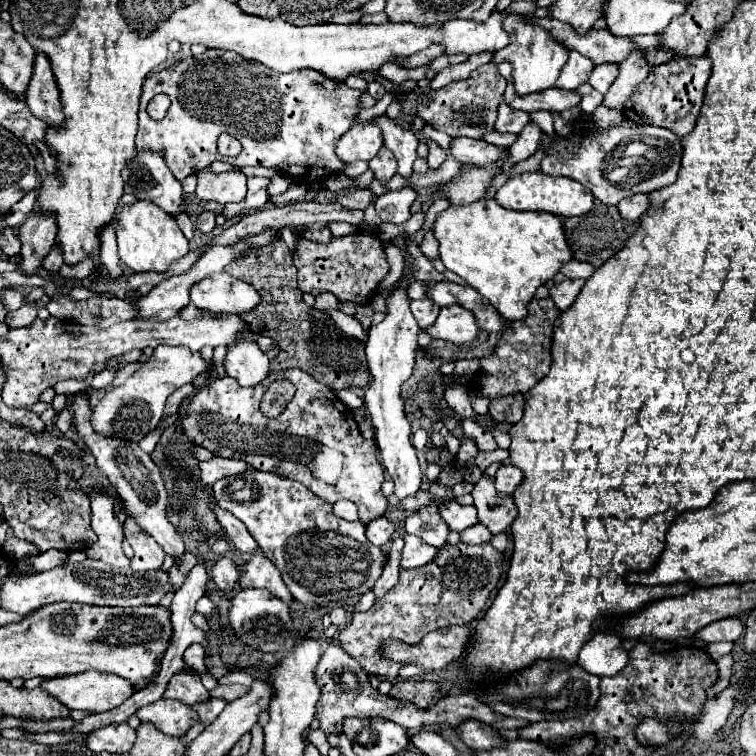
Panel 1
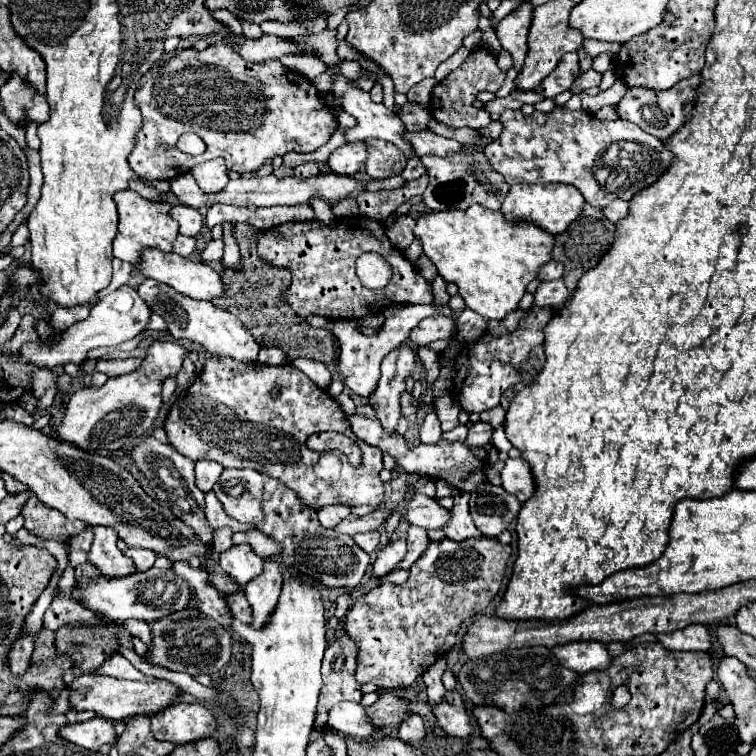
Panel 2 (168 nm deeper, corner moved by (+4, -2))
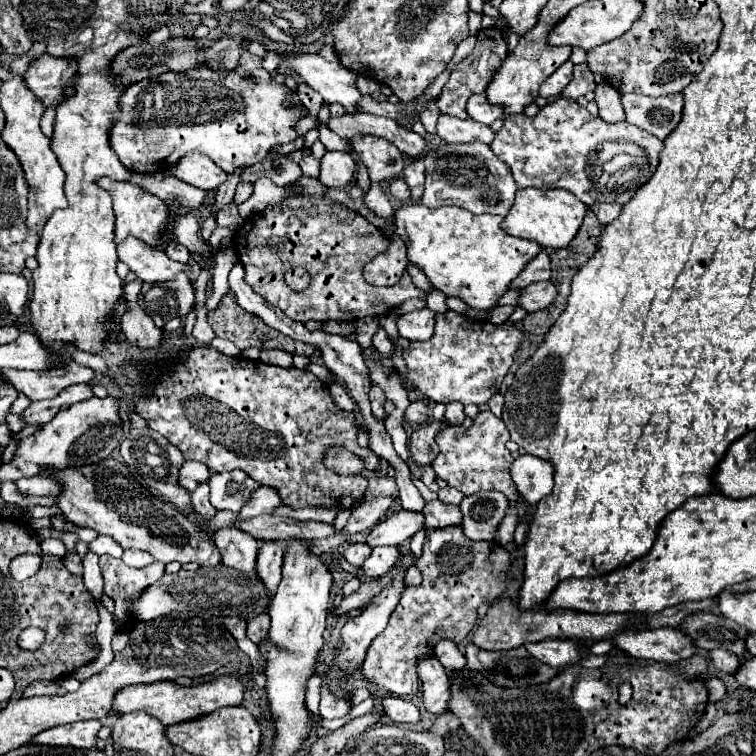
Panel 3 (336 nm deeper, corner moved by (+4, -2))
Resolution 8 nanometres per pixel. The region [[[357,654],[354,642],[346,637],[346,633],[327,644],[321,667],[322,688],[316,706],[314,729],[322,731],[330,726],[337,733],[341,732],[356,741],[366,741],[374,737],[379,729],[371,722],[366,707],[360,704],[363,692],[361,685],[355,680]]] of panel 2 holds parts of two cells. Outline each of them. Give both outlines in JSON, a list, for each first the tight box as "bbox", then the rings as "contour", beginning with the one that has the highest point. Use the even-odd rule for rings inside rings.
[{"bbox":[315,633,363,730],"contour":[[[346,633],[327,644],[322,661],[322,688],[318,696],[315,730],[328,726],[329,710],[343,701],[361,703],[363,692],[355,680],[358,651]]]},{"bbox":[328,701,379,741],"contour":[[[343,701],[329,710],[328,726],[356,741],[366,741],[374,737],[379,729],[371,722],[366,707],[360,703]]]}]

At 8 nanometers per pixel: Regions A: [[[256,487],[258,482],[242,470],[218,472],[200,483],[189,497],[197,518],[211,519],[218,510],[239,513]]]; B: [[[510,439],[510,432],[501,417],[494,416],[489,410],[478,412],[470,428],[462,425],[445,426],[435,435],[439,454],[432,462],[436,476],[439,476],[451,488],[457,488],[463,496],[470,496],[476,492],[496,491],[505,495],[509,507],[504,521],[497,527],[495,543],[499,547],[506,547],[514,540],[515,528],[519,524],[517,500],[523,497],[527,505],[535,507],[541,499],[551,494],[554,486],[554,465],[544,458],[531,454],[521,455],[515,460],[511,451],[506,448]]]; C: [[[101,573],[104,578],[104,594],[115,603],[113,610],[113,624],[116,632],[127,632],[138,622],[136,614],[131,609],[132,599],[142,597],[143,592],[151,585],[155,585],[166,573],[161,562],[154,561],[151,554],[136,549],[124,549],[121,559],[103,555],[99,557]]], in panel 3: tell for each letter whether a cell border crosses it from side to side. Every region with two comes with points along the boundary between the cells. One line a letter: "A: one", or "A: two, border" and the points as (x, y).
A: two, border (206, 482), (209, 486), (209, 501), (217, 510)
B: two, border (514, 460), (510, 464), (509, 473), (521, 496)
C: two, border (120, 559), (133, 567), (143, 567), (153, 561)

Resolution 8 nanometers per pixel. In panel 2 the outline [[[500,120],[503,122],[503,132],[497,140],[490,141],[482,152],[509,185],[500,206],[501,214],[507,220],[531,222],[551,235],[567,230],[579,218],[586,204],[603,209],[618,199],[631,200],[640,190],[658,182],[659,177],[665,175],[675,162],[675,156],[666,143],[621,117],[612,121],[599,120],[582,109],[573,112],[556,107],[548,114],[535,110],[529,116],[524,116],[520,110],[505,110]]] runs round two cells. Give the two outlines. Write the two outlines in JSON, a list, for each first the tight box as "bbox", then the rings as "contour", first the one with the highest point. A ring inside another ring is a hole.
[{"bbox":[482,107,675,209],"contour":[[[556,107],[548,114],[535,110],[529,116],[524,116],[520,110],[505,110],[500,120],[503,122],[503,132],[497,140],[490,141],[482,152],[493,169],[503,175],[509,187],[524,183],[563,183],[579,189],[588,205],[603,209],[618,199],[629,201],[640,190],[651,187],[675,162],[675,156],[666,143],[621,117],[612,121],[599,120],[582,109],[573,112]]]},{"bbox":[500,183,585,235],"contour":[[[563,183],[513,184],[508,188],[500,211],[507,220],[526,220],[551,235],[562,234],[581,214],[585,200],[579,189]]]}]

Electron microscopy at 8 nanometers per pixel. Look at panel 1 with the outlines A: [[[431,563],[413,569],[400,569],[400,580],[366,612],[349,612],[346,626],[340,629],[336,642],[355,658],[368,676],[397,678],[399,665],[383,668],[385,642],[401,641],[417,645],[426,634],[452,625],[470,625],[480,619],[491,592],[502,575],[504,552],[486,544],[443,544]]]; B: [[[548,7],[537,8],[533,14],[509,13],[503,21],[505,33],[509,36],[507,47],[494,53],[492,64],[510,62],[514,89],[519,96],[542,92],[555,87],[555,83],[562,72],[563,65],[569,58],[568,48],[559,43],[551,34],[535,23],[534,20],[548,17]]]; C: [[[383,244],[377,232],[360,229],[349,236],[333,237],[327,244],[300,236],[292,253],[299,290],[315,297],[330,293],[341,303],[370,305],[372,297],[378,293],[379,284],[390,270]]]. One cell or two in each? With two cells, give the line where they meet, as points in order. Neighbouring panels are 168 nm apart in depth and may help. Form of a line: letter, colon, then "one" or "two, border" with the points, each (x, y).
A: one
B: one
C: one

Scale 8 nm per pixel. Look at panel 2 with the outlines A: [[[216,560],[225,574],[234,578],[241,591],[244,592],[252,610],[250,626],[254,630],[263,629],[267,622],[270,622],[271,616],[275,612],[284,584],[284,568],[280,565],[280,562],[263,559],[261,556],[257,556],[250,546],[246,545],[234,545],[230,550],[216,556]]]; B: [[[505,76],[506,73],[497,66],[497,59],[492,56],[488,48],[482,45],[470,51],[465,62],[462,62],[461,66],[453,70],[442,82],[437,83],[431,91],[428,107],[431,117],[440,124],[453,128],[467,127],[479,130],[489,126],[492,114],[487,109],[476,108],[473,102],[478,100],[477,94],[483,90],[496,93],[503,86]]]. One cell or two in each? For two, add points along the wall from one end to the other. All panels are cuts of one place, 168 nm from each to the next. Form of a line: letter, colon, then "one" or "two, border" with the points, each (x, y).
A: two, border (265, 559), (260, 574), (241, 590)
B: one

